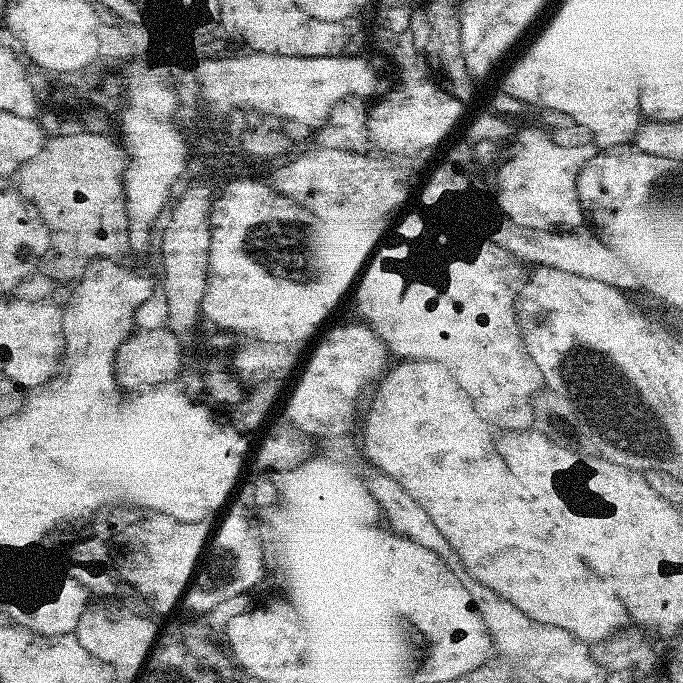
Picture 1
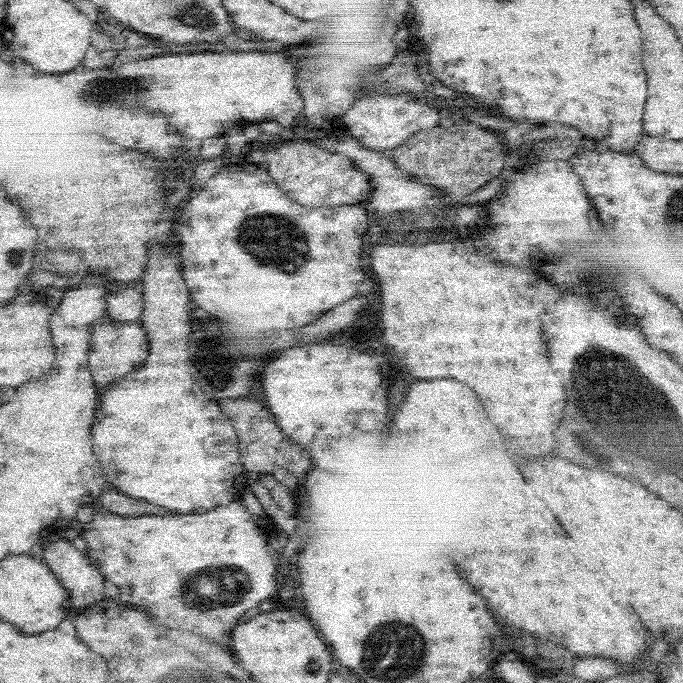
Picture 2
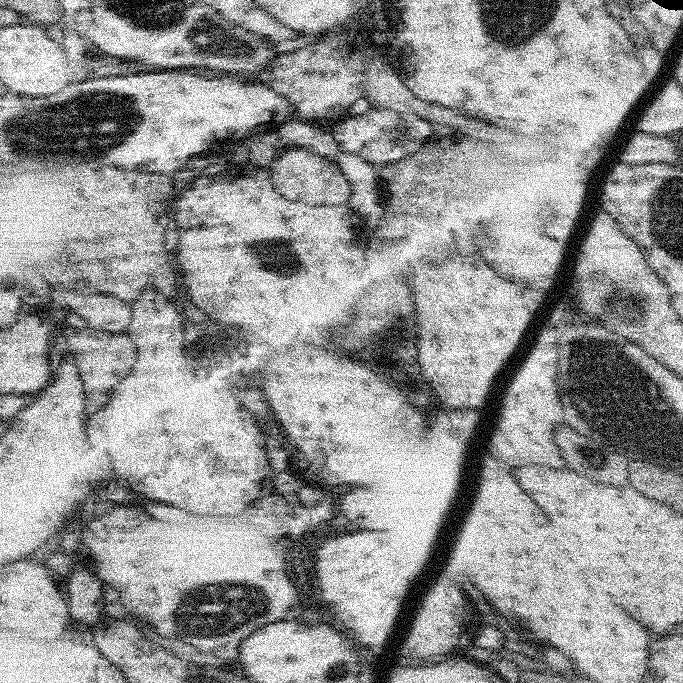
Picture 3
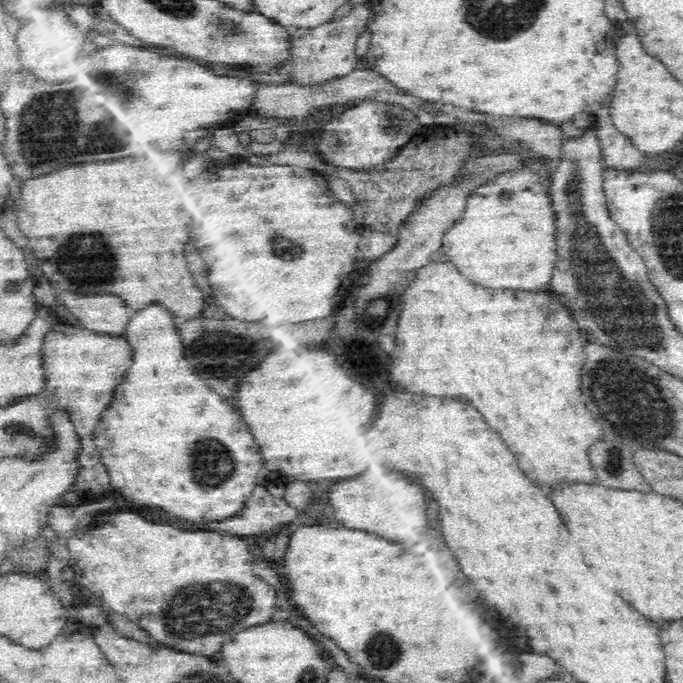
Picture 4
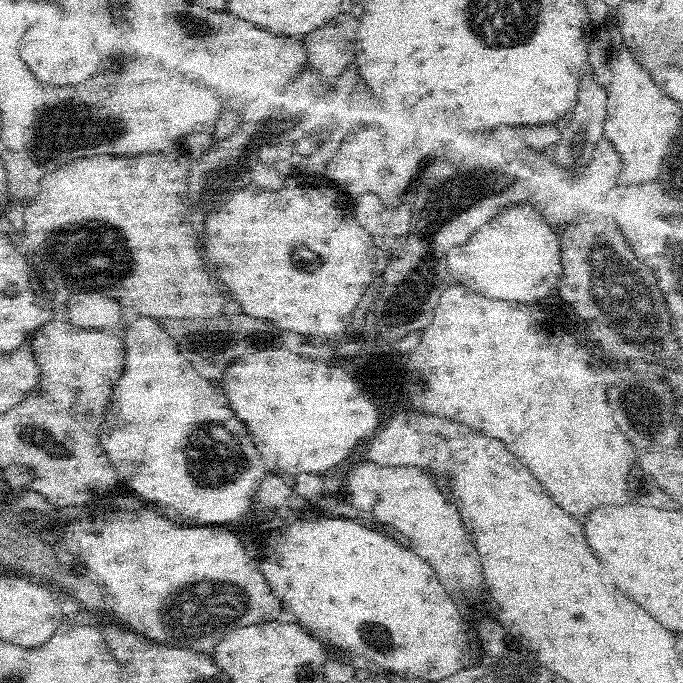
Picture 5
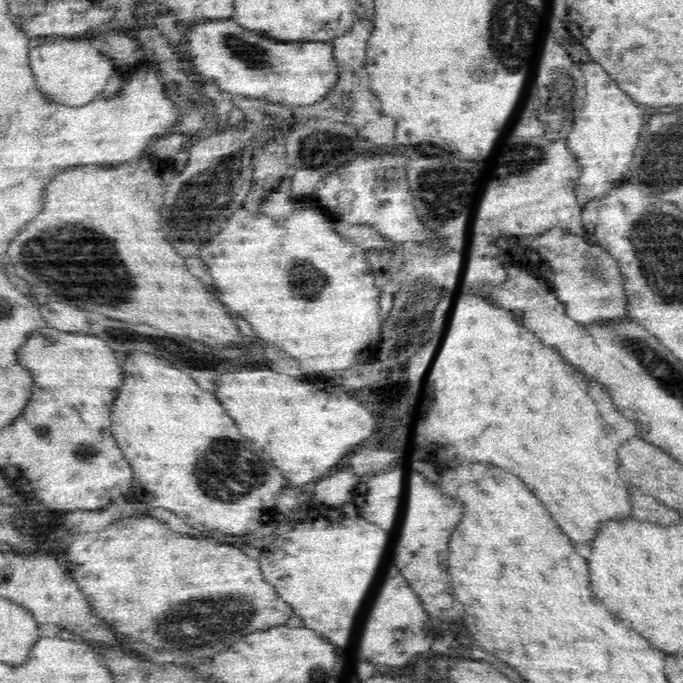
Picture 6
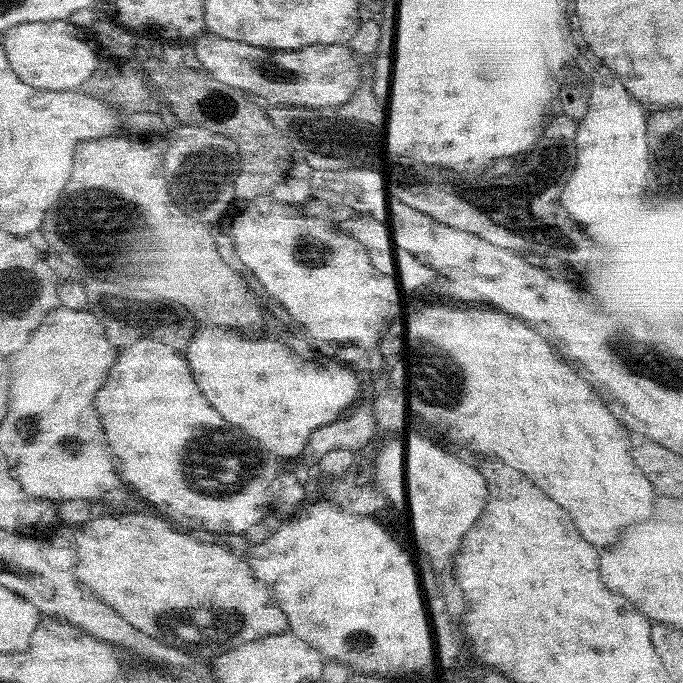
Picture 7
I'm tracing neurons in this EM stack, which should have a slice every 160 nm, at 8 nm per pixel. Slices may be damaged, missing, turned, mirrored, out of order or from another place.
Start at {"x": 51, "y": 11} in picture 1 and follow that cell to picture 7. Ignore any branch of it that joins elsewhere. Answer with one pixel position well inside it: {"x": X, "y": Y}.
{"x": 42, "y": 55}

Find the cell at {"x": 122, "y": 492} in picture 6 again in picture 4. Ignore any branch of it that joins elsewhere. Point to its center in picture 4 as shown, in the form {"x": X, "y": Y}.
{"x": 82, "y": 368}

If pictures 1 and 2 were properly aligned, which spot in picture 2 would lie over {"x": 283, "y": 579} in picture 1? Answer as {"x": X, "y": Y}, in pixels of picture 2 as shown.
{"x": 298, "y": 588}

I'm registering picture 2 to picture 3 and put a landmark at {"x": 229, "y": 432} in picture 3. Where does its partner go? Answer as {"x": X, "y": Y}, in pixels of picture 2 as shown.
{"x": 209, "y": 431}

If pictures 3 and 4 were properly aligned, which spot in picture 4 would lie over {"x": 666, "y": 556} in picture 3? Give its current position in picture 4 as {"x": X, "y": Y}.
{"x": 670, "y": 551}

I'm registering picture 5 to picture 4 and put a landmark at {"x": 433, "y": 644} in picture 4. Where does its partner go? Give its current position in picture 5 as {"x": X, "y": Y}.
{"x": 436, "y": 639}

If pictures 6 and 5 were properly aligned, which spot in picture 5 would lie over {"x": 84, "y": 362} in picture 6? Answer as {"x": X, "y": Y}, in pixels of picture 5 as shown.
{"x": 82, "y": 361}

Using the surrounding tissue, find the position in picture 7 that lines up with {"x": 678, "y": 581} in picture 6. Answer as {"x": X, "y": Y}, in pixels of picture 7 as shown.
{"x": 676, "y": 559}

